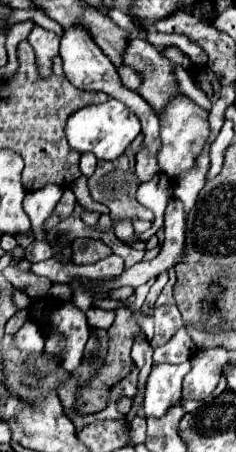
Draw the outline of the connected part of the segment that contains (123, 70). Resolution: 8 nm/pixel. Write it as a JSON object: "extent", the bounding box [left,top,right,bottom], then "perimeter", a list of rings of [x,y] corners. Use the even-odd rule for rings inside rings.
{"extent":[118,66,141,90],"perimeter":[[[120,66],[118,70],[122,84],[130,90],[135,90],[141,84],[141,78],[132,68]]]}

